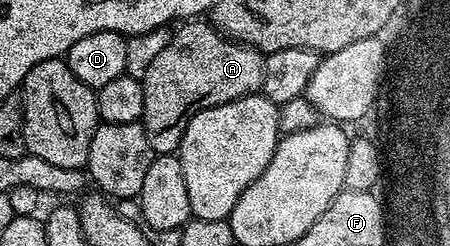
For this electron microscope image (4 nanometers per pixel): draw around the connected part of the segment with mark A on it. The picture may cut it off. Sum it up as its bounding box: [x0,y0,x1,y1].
[140,19,265,154]

